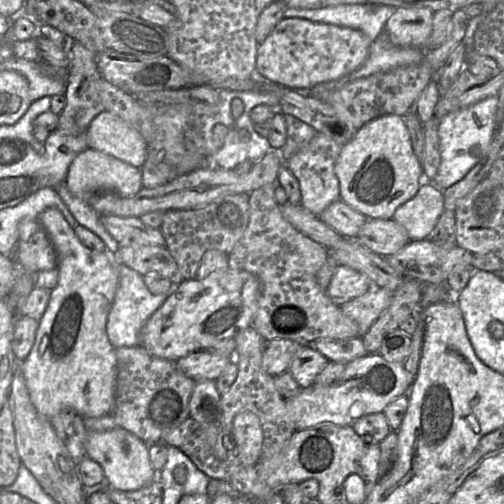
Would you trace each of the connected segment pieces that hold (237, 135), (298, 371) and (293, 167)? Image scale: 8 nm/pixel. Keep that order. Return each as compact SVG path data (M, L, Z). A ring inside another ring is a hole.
M254 127L252 132L235 128L224 138L222 146L212 157L207 157L207 165L203 167L220 167L234 170L239 163L251 160L253 163L260 161L273 148L268 138L259 135Z
M303 345L290 363L288 372L301 388L306 389L315 384L328 362L313 345Z
M317 131L312 139L287 161L288 167L299 181L301 204L317 216L331 203L340 199L340 185L335 173L335 164L341 149L342 146L335 140Z

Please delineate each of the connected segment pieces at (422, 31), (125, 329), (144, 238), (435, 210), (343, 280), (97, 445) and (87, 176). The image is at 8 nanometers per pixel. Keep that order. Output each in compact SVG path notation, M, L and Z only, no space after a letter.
M397 7L384 30L396 46L426 49L434 12L428 7Z
M120 264L118 270L119 283L106 325L108 339L116 349L140 345L143 326L170 295L151 293L144 282L143 275L124 264Z
M100 215L100 219L118 243L135 240L141 244L165 247L165 238L160 228L152 228L144 224L139 217Z
M431 181L400 205L392 219L406 229L411 240L422 240L430 237L444 209L443 191Z
M337 265L326 294L334 304L341 306L364 295L372 287L366 274L347 265Z
M122 427L90 432L87 435L86 450L87 456L101 465L106 485L114 489L139 490L157 478L158 472L149 458L149 444Z
M90 148L81 152L72 161L65 183L73 195L85 200L92 194L100 192L112 192L122 197L132 197L143 188L141 168Z

